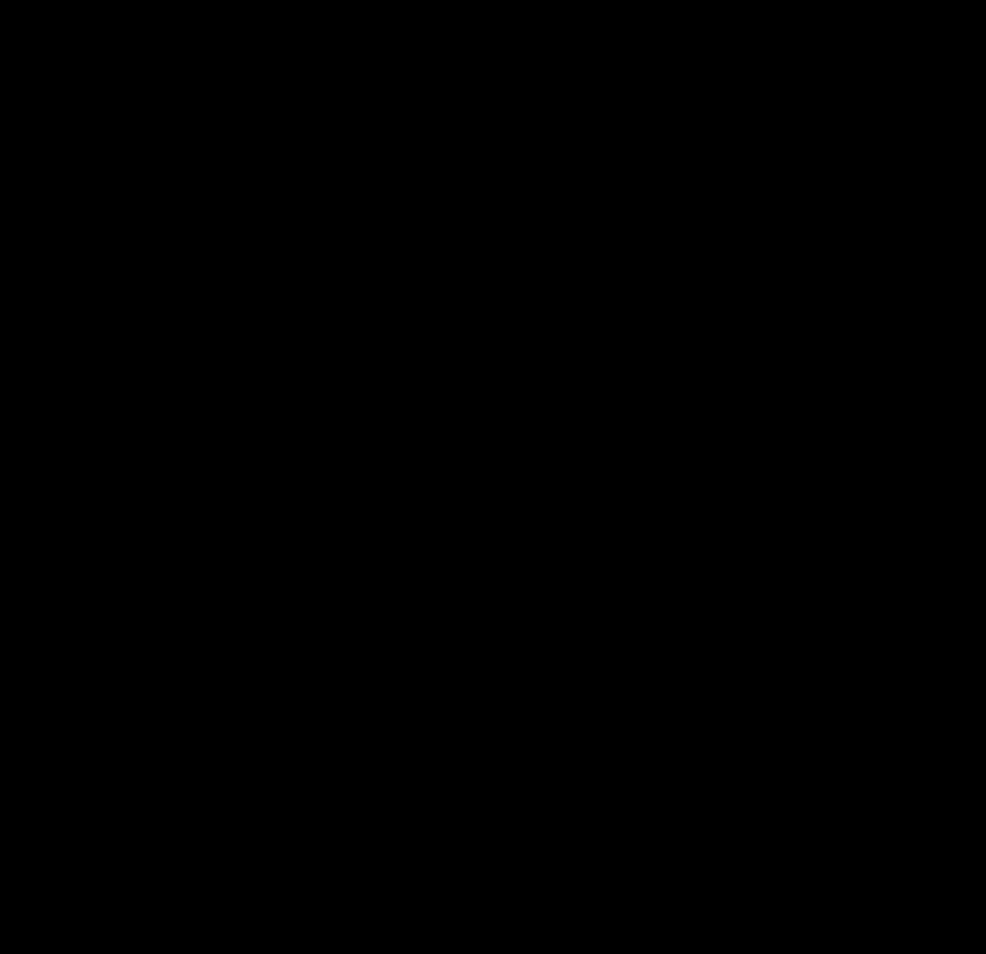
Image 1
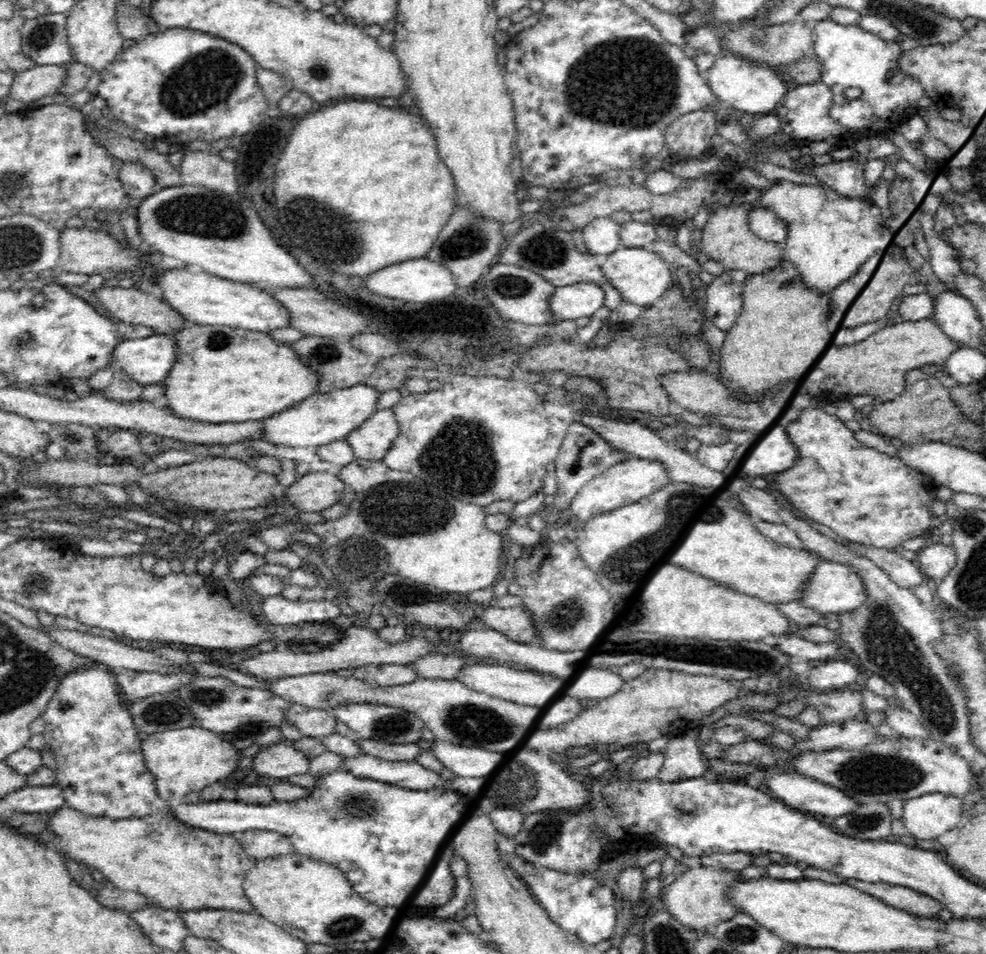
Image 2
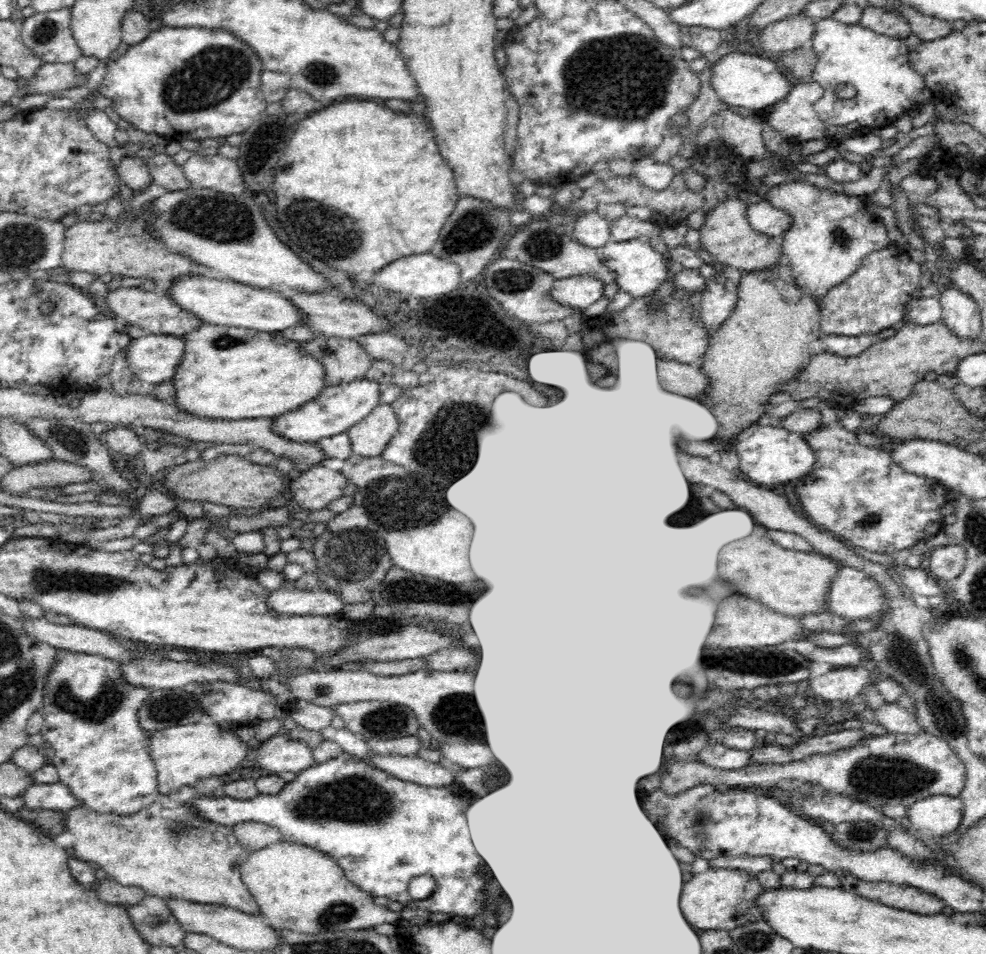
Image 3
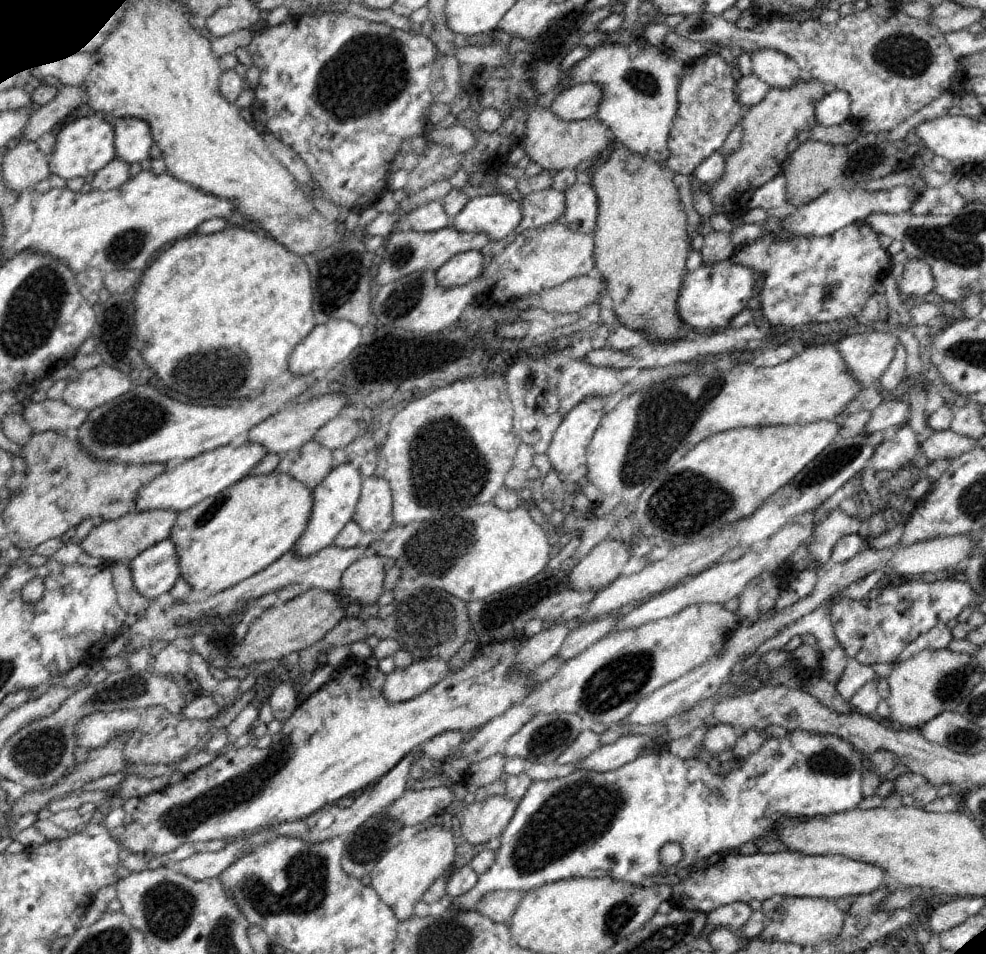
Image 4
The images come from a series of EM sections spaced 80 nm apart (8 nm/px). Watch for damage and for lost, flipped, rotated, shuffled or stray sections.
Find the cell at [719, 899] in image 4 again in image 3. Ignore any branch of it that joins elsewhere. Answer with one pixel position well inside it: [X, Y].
[451, 947]

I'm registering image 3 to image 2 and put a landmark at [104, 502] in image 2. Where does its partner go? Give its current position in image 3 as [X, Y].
[102, 501]

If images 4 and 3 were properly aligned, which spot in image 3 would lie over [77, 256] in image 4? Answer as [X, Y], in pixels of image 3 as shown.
[280, 57]

